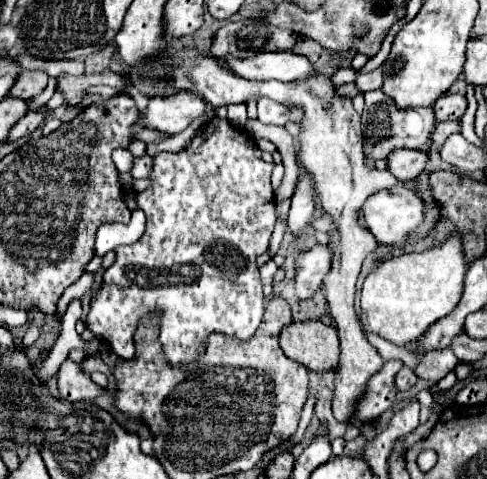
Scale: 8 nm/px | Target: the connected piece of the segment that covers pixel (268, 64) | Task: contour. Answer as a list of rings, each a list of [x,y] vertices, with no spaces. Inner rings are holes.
[[[292,51],[260,53],[254,57],[234,57],[226,55],[228,67],[246,79],[276,79],[276,81],[300,81],[302,77],[314,75],[314,65]]]

